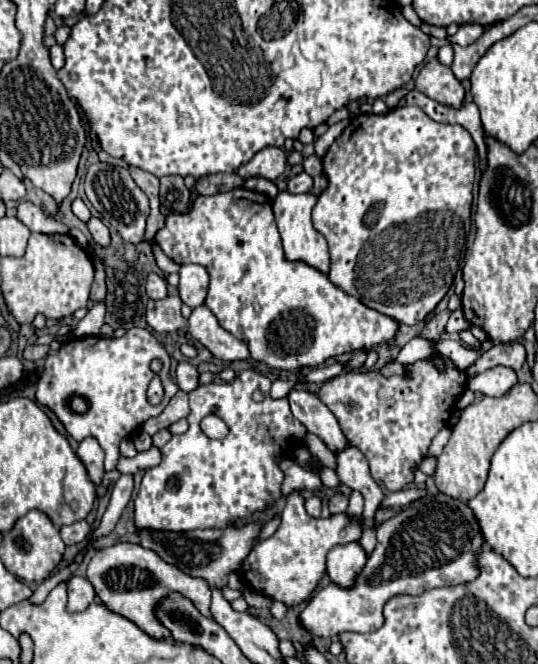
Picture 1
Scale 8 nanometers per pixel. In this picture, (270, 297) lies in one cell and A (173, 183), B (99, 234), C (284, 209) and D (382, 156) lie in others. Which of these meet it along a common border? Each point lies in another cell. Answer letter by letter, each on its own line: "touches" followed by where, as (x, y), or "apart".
A: touches (180, 212)
B: apart
C: touches (282, 245)
D: touches (361, 300)

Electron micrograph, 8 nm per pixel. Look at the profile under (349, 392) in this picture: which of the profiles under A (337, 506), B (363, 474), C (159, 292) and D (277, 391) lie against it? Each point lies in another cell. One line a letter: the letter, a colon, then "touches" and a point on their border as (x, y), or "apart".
A: apart
B: touches (367, 464)
C: apart
D: apart

